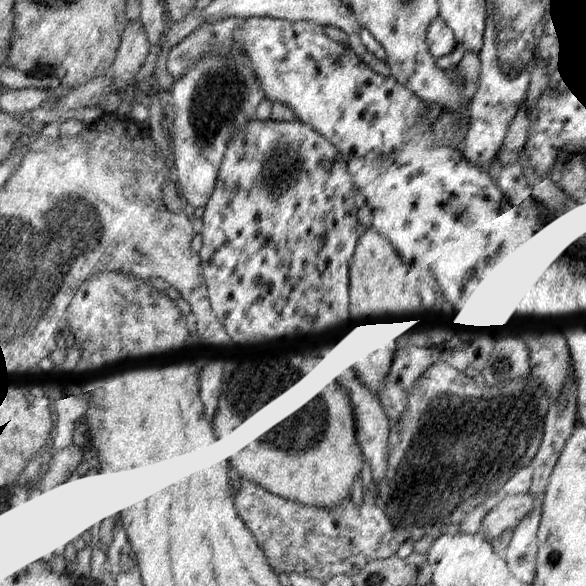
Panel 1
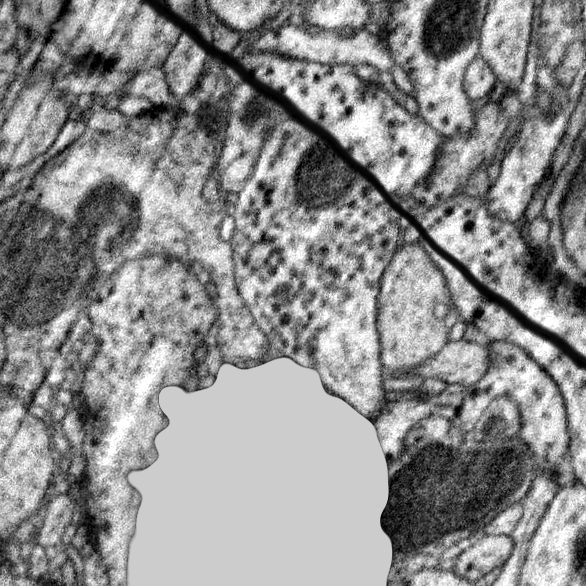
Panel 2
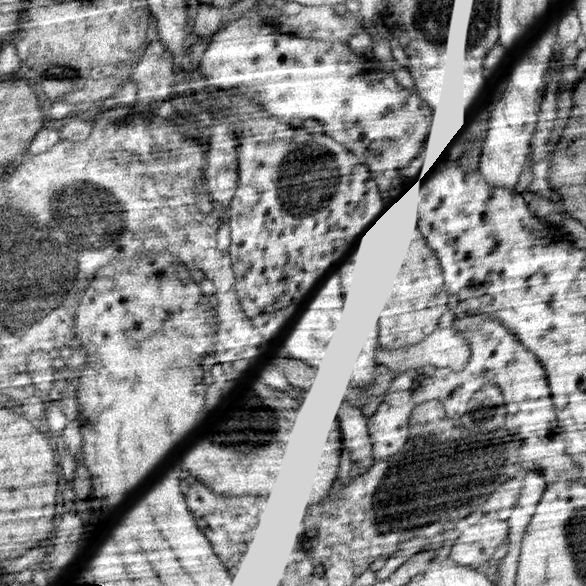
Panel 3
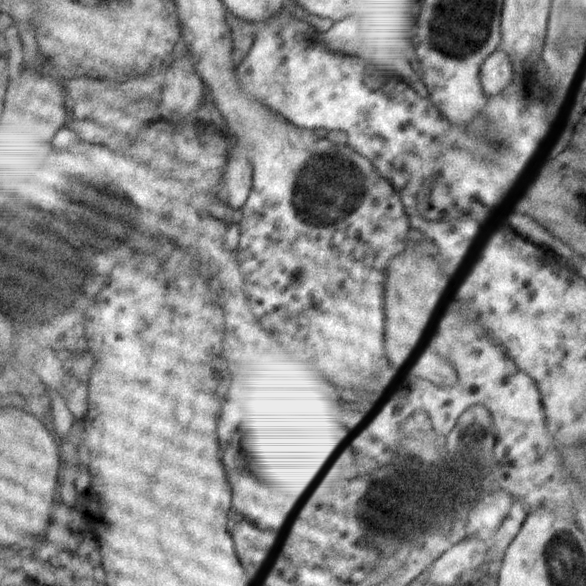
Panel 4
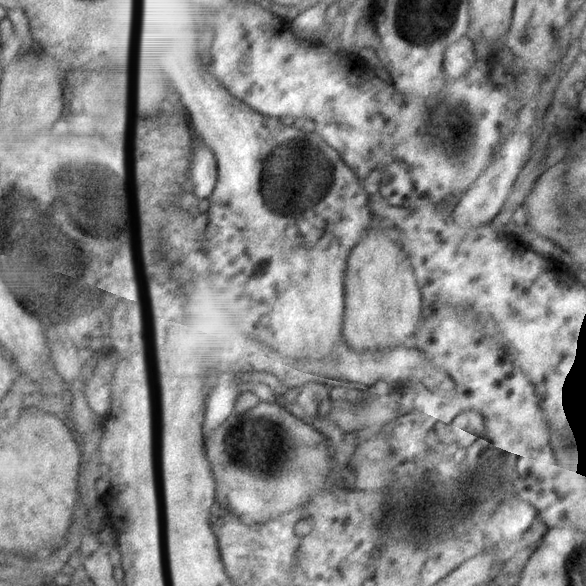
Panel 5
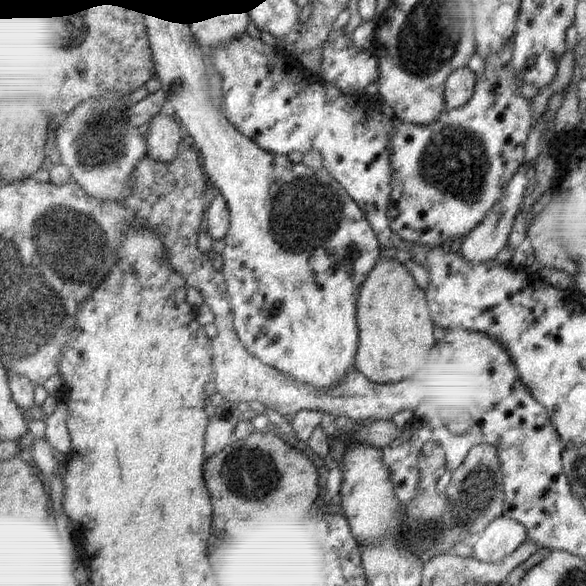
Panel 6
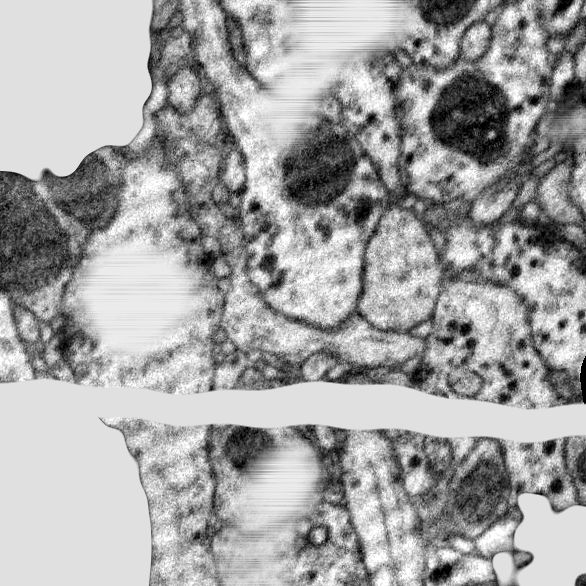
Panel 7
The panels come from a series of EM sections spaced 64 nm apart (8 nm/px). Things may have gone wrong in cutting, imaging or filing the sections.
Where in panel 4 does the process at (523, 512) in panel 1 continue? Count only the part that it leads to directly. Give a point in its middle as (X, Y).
(457, 567)

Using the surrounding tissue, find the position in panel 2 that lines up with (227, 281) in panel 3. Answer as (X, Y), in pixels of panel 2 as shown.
(228, 269)

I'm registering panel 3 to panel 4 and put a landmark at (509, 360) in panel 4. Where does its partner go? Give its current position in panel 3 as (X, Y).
(518, 339)

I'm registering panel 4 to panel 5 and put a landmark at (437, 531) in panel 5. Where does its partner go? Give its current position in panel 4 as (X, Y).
(420, 521)

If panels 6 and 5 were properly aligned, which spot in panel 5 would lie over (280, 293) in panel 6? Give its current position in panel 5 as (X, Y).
(266, 253)

